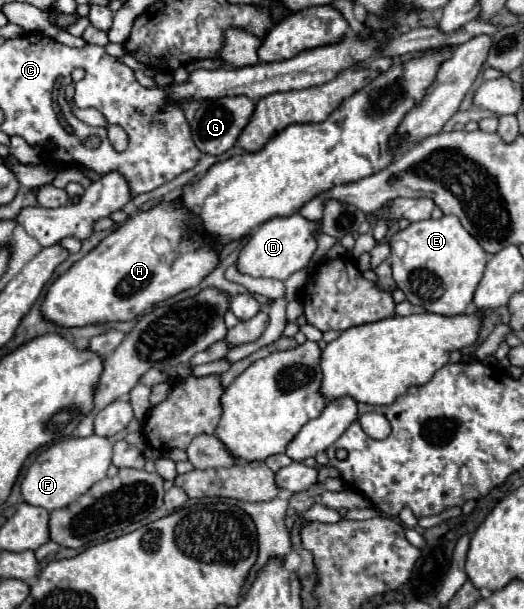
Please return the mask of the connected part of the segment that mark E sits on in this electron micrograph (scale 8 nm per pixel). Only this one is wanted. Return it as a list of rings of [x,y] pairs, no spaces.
[[[456,216],[440,220],[422,220],[400,230],[390,240],[390,264],[398,288],[410,304],[418,304],[428,312],[442,316],[458,316],[466,312],[474,290],[484,274],[488,254],[472,238]]]

